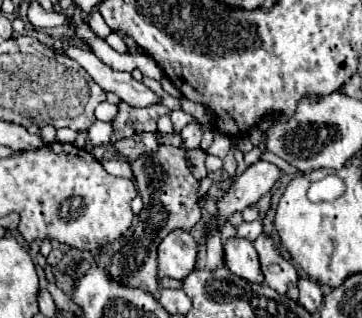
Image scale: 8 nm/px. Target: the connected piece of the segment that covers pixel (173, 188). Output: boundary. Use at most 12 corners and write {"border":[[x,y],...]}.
{"border":[[159,146],[131,162],[143,210],[107,272],[149,294],[157,246],[201,220],[185,150]]}

